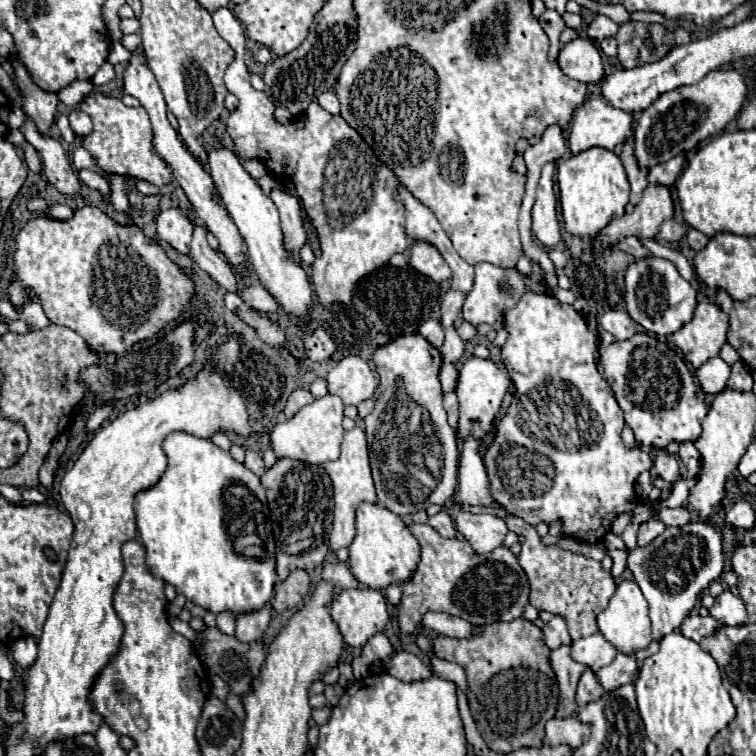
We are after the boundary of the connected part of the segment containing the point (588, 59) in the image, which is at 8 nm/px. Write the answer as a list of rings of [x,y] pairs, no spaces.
[[[582,36],[562,46],[558,64],[566,76],[580,82],[600,82],[604,76],[600,50],[594,46],[592,40]]]

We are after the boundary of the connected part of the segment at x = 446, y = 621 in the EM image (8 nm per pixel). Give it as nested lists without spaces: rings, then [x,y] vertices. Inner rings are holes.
[[[426,612],[424,614],[424,626],[444,634],[444,636],[452,636],[452,638],[470,638],[472,634],[476,634],[478,626],[458,618],[458,616],[450,616],[446,612]]]

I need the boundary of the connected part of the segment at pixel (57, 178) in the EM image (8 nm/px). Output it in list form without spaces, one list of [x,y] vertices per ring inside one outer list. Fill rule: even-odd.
[[[28,116],[24,120],[22,132],[24,132],[26,140],[40,152],[42,164],[44,164],[44,174],[46,174],[48,182],[54,184],[60,192],[74,196],[78,192],[78,176],[76,176],[74,168],[70,166],[60,142],[56,142],[54,138],[40,136],[34,120]]]

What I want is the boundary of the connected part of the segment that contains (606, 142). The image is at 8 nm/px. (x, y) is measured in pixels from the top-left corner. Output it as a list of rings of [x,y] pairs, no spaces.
[[[600,94],[590,96],[572,116],[570,136],[568,136],[570,150],[572,150],[572,154],[578,154],[592,146],[602,146],[606,150],[614,150],[618,144],[624,144],[624,140],[628,136],[632,136],[632,122],[634,122],[634,116],[630,112],[612,108],[612,104],[608,104],[604,100],[604,96],[600,96]]]

